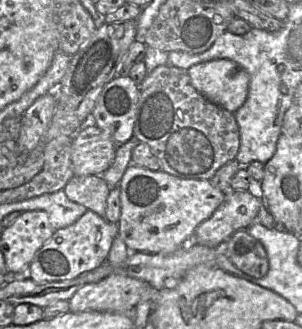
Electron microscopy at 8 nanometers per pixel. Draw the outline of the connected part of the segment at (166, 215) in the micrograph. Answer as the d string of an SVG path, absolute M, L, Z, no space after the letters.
M135 165L127 168L118 186L121 200L118 237L130 252L172 253L189 244L197 227L209 219L226 199L226 194L208 180L181 179L162 170L152 171Z

